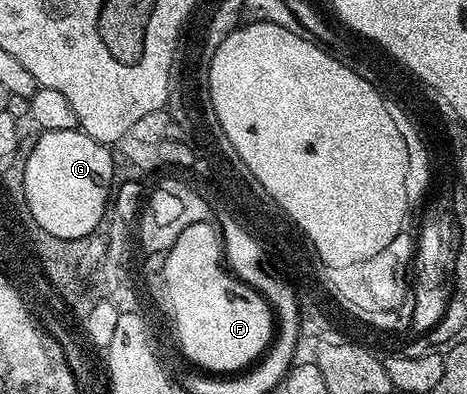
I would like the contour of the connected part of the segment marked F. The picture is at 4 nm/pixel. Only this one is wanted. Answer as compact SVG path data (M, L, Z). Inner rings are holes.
M212 222L190 224L190 228L186 228L178 240L174 240L165 256L168 305L176 321L176 338L185 356L205 366L200 368L208 372L240 372L251 367L267 351L274 338L274 314L264 295L240 281L231 269L226 268L224 261L222 235Z

